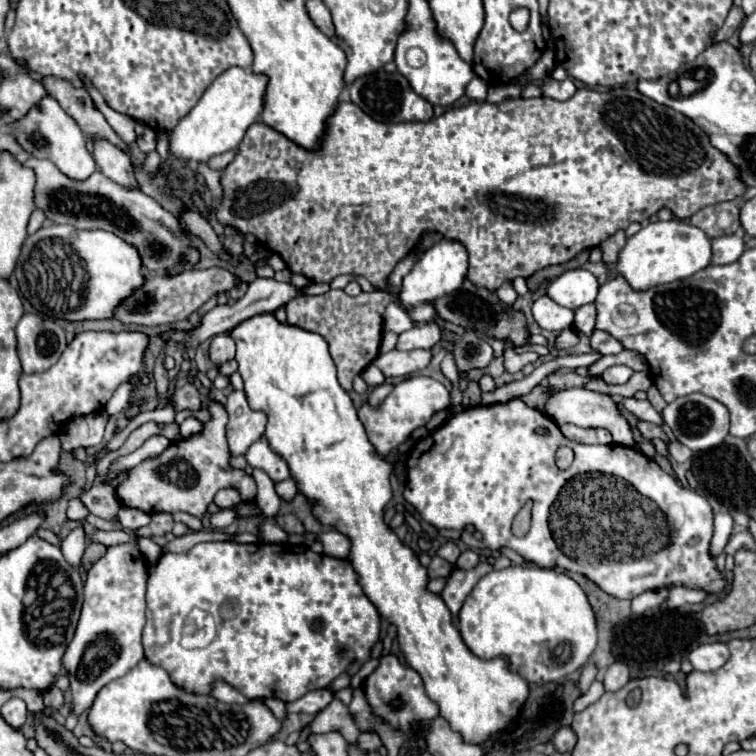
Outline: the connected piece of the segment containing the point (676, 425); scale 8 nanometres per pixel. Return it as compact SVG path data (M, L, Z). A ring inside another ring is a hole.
M702 393L678 397L676 401L668 403L666 409L662 411L662 419L672 429L676 439L692 451L706 451L718 447L728 433L728 409L720 401L706 397Z

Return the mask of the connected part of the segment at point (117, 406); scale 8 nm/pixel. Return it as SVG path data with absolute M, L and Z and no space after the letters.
M122 383L116 393L112 395L112 399L106 403L106 413L108 415L116 415L120 411L126 411L130 407L130 393L136 391L136 387L132 383Z

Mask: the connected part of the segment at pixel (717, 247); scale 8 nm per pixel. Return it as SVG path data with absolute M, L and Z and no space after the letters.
M722 235L712 239L712 263L714 265L728 265L740 259L746 251L744 239L740 235Z

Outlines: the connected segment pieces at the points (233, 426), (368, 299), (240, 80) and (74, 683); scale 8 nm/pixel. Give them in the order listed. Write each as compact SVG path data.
M232 391L226 403L230 403L230 421L226 425L230 453L244 455L248 447L264 435L268 415L254 411L246 401L244 391Z
M330 289L324 295L300 295L288 301L286 313L290 325L320 333L328 341L330 355L338 369L338 381L346 391L350 391L352 379L362 373L364 367L368 367L380 353L382 315L392 301L396 301L396 297L390 291L362 291L358 297L350 297L342 289Z
M230 67L204 91L198 105L172 131L170 151L182 159L208 161L212 155L226 153L240 145L246 129L258 121L264 109L268 75L256 75L242 67Z
M136 543L106 547L106 553L90 567L84 583L82 615L62 659L64 669L68 671L76 713L86 711L104 685L124 677L144 659L142 629L146 615L146 587L148 561Z

